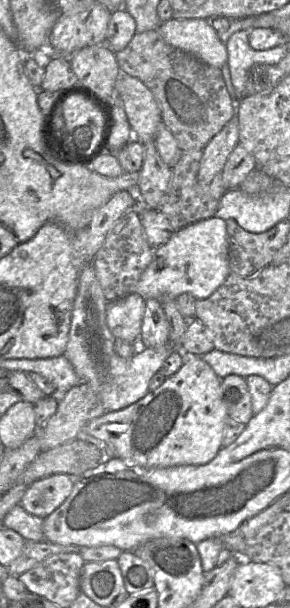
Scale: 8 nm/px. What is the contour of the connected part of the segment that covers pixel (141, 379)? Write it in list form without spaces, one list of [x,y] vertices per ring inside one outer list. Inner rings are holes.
[[[93,263],[86,265],[78,281],[78,290],[71,316],[69,339],[64,356],[72,364],[80,383],[88,383],[99,395],[106,412],[118,411],[136,403],[149,392],[149,382],[158,372],[173,350],[179,350],[168,343],[158,348],[141,348],[129,358],[119,356],[115,351],[116,338],[106,322],[106,300],[96,278]]]

